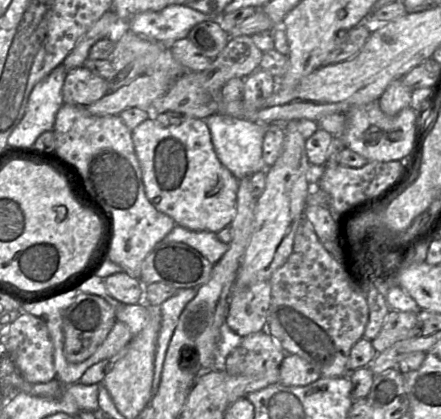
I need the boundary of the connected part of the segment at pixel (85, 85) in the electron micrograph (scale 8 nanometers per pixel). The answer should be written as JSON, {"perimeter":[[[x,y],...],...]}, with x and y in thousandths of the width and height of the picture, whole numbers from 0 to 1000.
{"perimeter":[[[193,160],[154,169],[141,232],[150,248],[197,255],[247,220],[247,198]]]}

